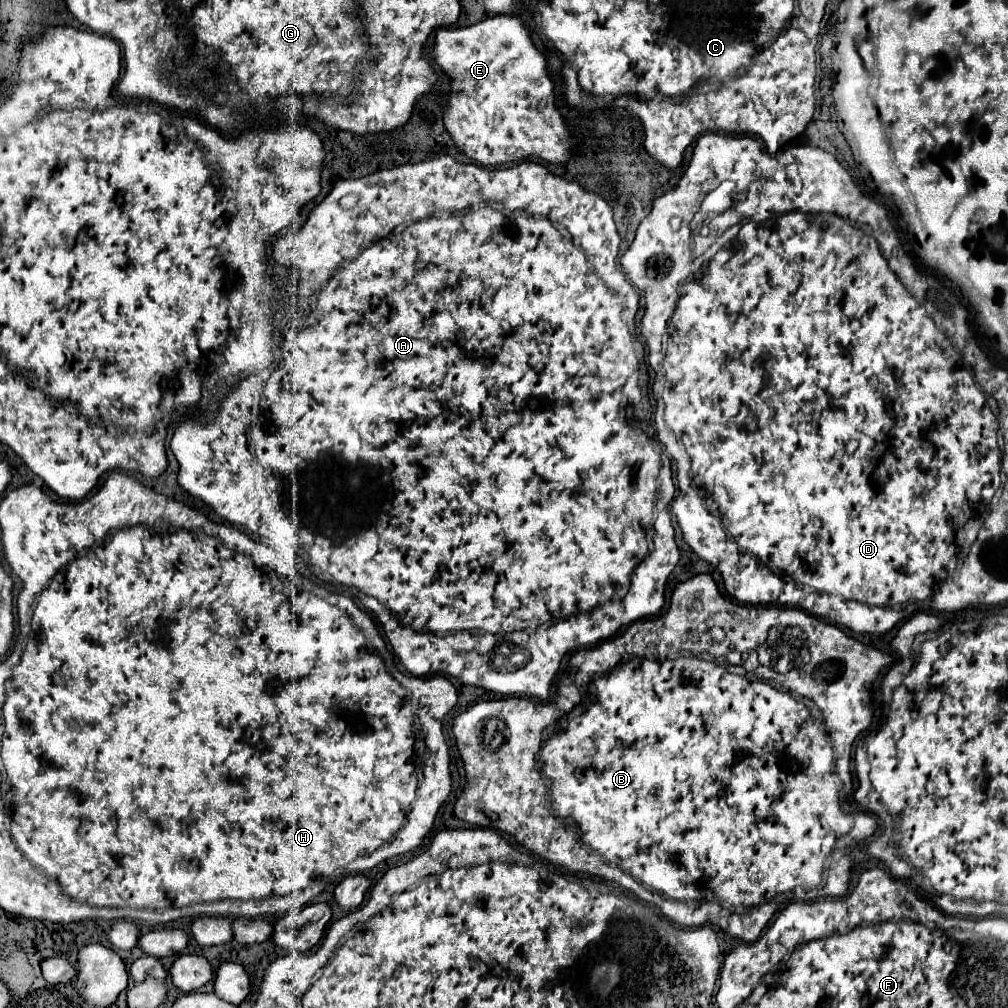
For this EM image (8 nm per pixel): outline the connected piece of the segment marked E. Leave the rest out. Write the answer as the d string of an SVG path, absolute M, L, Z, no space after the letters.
M493 16L493 18L487 18L479 24L473 24L473 26L467 26L467 28L441 28L435 36L435 62L443 68L443 72L453 80L451 82L451 100L447 102L447 108L445 108L445 128L447 132L453 136L455 144L473 160L477 160L479 164L483 166L497 166L497 164L507 164L507 162L517 162L521 158L527 158L527 156L539 156L547 162L555 162L555 164L565 164L569 154L571 154L571 144L569 144L569 130L555 106L554 87L550 79L549 73L546 68L546 60L543 58L543 54L533 46L531 38L529 38L529 32L527 28L521 24L521 20L517 18L511 18L511 16Z

